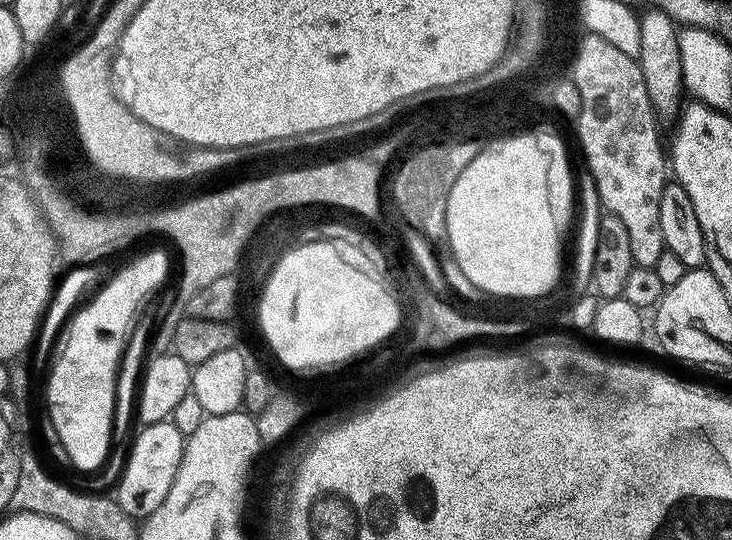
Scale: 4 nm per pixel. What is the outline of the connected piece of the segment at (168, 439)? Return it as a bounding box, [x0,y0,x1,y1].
[114,420,186,518]

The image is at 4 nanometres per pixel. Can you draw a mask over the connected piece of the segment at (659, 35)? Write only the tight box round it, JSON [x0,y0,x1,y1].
[636,7,684,120]

